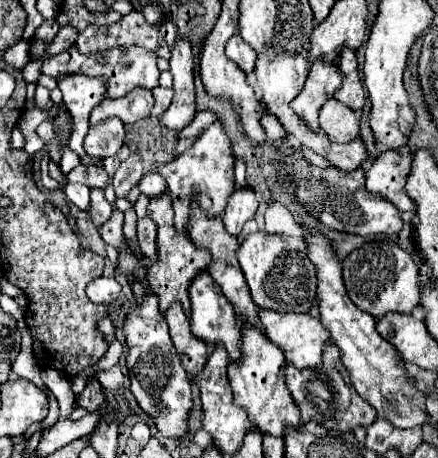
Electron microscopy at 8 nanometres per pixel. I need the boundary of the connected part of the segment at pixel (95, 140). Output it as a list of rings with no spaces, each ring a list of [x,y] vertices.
[[[116,117],[98,123],[96,127],[90,127],[84,149],[88,155],[100,155],[110,157],[124,145],[124,123]]]

